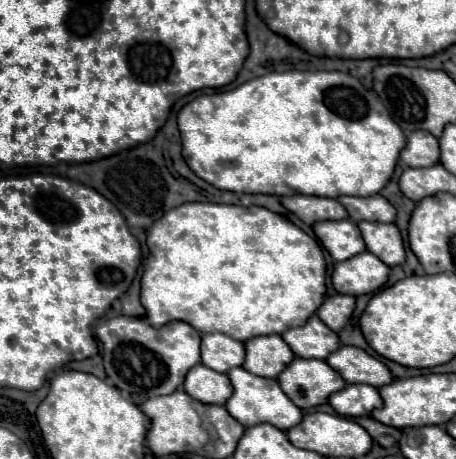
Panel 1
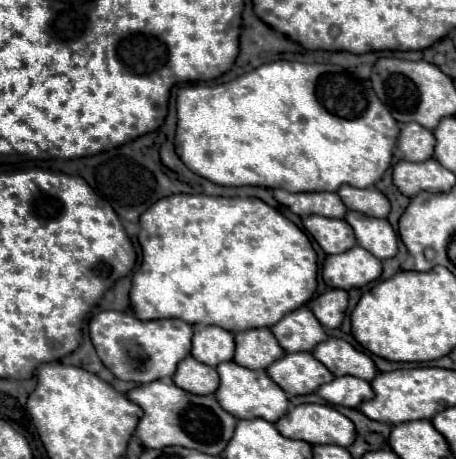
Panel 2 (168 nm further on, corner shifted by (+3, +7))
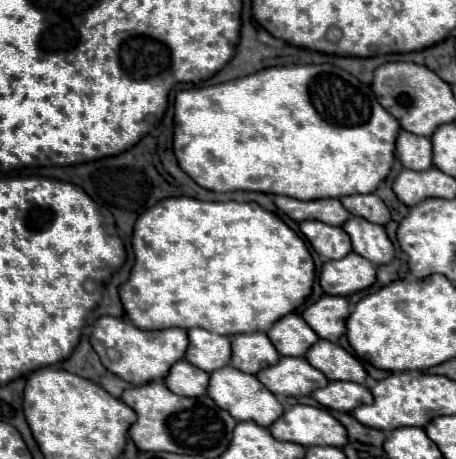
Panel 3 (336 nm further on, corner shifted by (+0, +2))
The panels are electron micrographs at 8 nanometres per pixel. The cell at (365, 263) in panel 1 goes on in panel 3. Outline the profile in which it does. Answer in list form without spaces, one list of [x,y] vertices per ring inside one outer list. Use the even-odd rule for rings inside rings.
[[[350,252],[340,260],[328,260],[320,272],[320,286],[332,296],[350,296],[370,288],[376,280],[376,266],[360,254]]]

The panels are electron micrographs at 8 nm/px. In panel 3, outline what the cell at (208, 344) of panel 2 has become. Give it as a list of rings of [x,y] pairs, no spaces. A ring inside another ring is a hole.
[[[190,328],[188,340],[190,344],[184,358],[192,366],[210,374],[230,362],[232,352],[230,352],[230,340],[226,336],[208,332],[204,328]]]

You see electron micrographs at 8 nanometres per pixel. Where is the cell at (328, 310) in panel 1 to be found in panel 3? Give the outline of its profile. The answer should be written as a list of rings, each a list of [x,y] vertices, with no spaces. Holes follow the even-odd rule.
[[[322,294],[318,302],[310,304],[302,318],[308,326],[324,340],[338,342],[338,338],[346,332],[346,318],[350,314],[348,300],[344,296],[328,296]]]

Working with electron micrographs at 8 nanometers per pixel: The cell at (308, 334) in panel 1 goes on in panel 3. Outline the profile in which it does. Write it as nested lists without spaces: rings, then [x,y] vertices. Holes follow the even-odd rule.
[[[300,314],[280,318],[280,322],[276,322],[266,334],[282,356],[304,356],[306,350],[318,342],[318,334],[304,322]]]

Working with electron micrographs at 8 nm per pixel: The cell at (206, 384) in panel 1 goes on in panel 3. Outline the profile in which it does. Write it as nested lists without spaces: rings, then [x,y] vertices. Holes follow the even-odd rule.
[[[180,360],[172,366],[172,370],[168,372],[168,376],[164,378],[166,386],[180,396],[202,396],[206,394],[206,386],[208,386],[208,374],[196,366],[192,366],[186,360]]]

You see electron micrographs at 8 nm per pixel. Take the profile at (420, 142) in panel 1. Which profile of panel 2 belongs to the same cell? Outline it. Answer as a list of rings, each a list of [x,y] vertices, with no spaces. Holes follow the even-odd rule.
[[[418,123],[401,124],[397,147],[407,161],[427,161],[433,157],[435,137]]]

